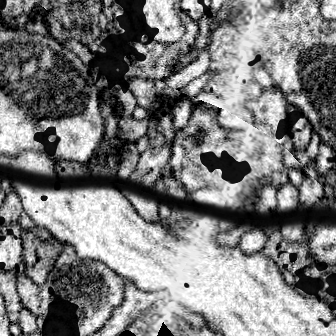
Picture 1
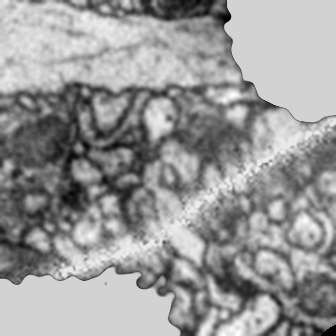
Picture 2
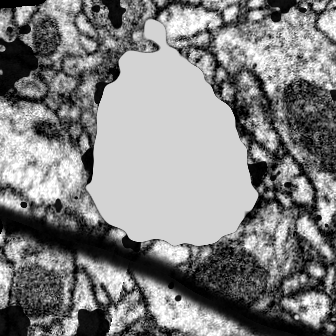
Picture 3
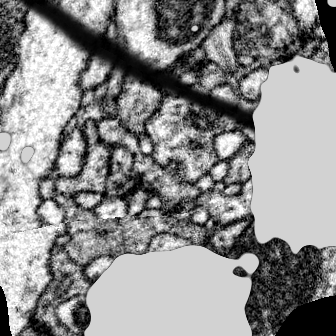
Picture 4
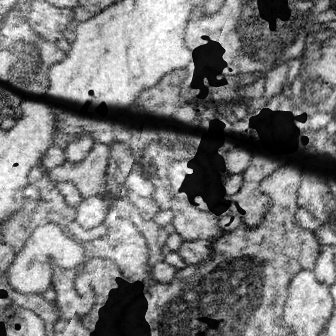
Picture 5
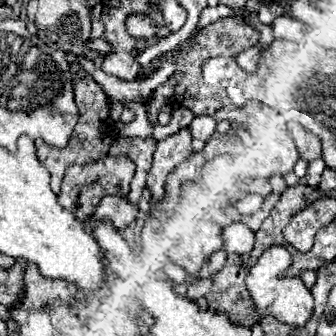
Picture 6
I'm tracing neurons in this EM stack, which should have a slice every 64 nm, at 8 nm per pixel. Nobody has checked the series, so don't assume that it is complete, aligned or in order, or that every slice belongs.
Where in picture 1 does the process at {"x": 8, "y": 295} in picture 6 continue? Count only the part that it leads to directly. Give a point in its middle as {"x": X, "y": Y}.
{"x": 38, "y": 258}

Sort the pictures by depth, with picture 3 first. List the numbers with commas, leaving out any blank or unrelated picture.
3, 2, 4, 1, 5, 6

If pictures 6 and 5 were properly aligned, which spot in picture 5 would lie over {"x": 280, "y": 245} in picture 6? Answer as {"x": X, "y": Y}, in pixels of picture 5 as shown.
{"x": 81, "y": 259}

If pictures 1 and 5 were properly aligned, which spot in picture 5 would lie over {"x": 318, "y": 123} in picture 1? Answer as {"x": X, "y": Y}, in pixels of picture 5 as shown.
{"x": 191, "y": 269}

